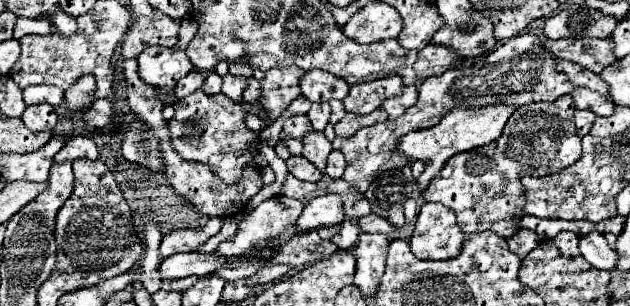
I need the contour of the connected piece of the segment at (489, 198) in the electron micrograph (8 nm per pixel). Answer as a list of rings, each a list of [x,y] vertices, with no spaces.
[[[563,95],[551,105],[531,103],[515,109],[503,127],[499,141],[451,157],[423,191],[423,201],[441,203],[455,211],[463,233],[481,233],[491,229],[503,239],[511,237],[521,229],[521,177],[551,175],[573,165],[581,155],[581,137],[575,131],[573,113],[575,103],[571,95]]]

